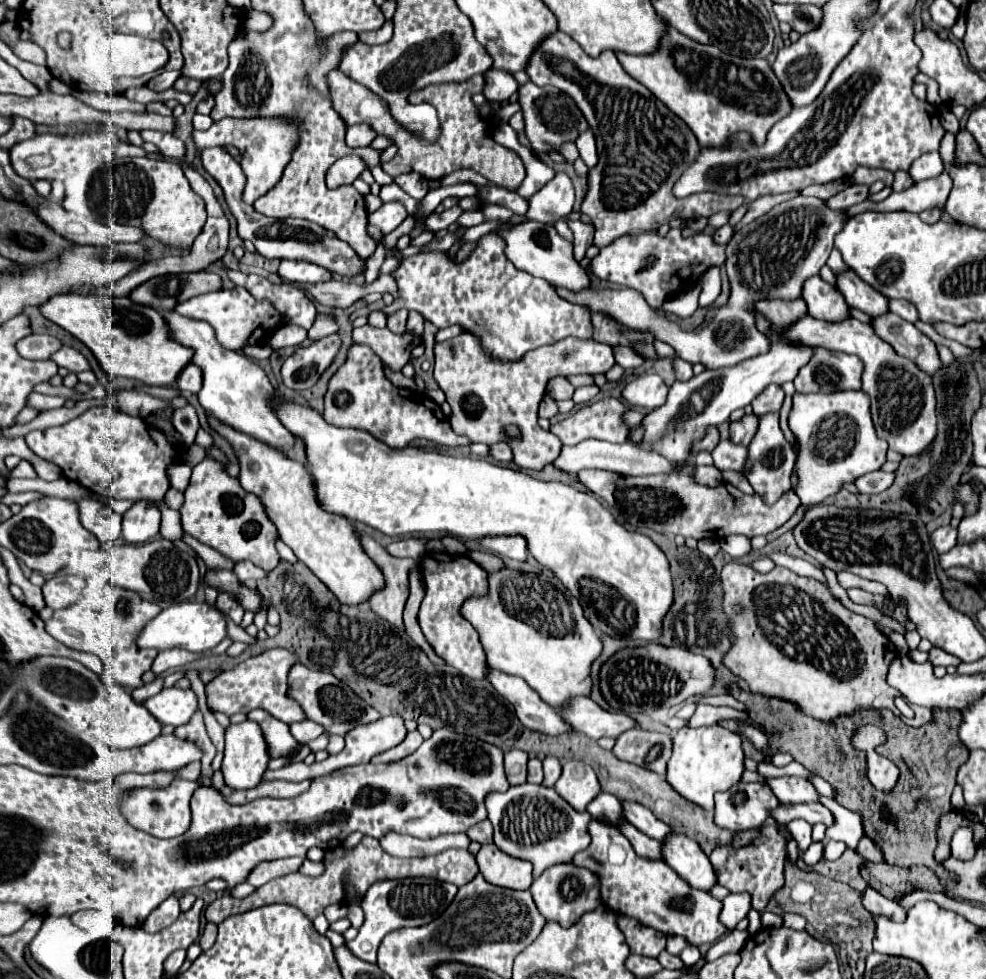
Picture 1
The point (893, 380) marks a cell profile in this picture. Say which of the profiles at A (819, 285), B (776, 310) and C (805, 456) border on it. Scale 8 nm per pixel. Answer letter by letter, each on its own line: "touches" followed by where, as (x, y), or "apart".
A: touches (827, 320)
B: touches (790, 324)
C: touches (873, 420)

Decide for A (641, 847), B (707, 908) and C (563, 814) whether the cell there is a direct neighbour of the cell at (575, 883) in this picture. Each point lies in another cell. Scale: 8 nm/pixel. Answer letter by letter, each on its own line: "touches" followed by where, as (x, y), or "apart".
A: apart
B: touches (594, 874)
C: touches (550, 867)

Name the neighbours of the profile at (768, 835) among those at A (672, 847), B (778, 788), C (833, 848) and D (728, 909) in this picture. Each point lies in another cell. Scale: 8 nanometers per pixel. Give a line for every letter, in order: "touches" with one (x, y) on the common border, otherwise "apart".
A: touches (712, 869)
B: apart
C: apart
D: touches (747, 893)

